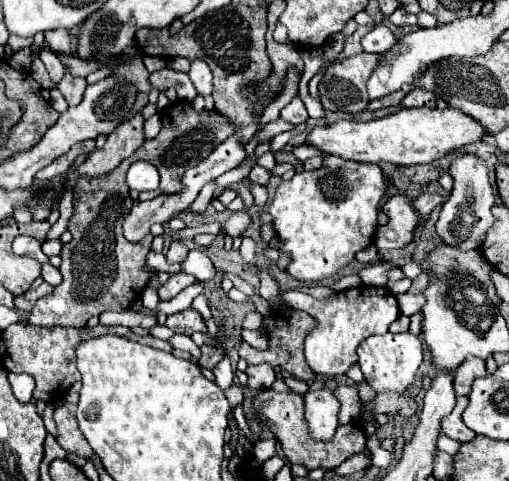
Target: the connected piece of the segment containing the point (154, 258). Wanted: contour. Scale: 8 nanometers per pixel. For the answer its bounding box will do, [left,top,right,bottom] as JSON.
[146,251,182,273]

